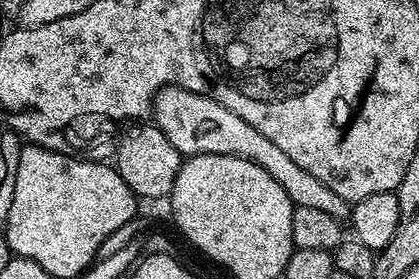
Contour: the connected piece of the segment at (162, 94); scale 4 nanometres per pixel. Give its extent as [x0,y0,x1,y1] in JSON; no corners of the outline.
[152,85,350,219]

